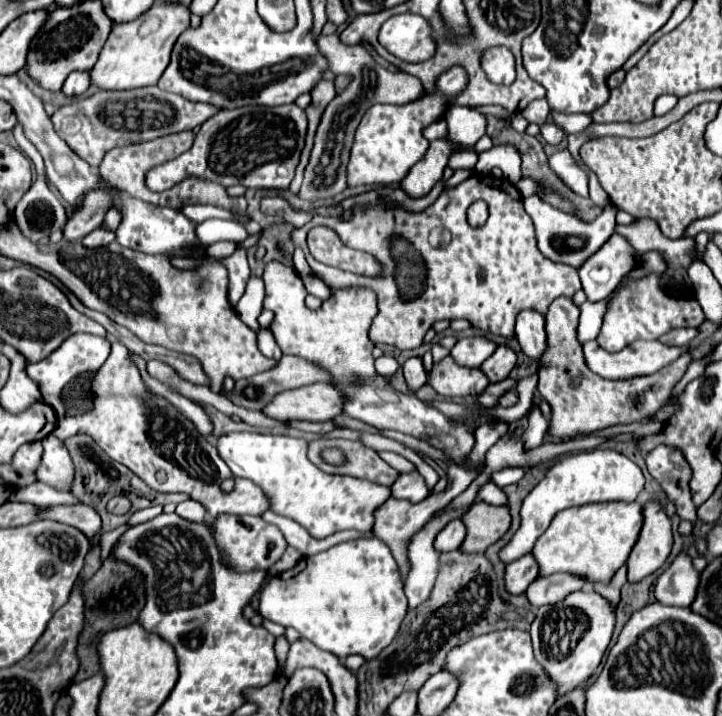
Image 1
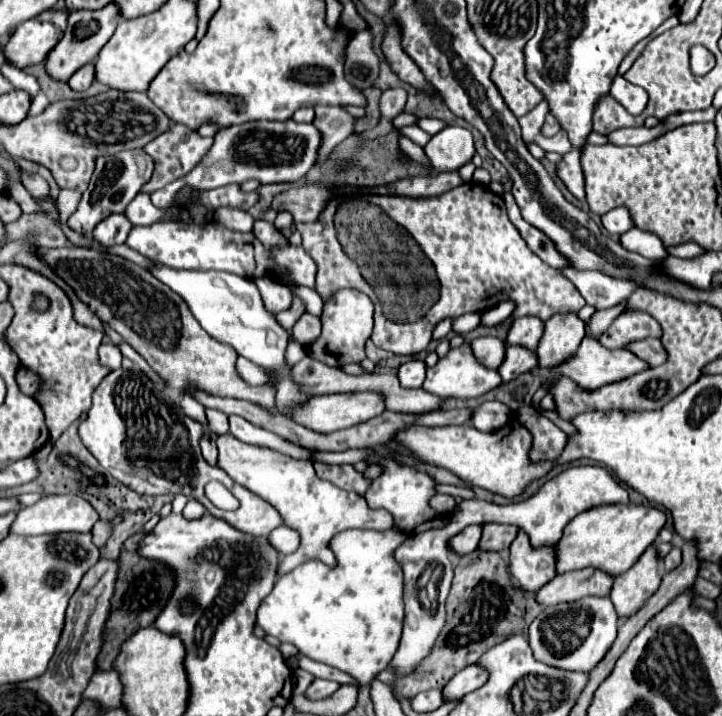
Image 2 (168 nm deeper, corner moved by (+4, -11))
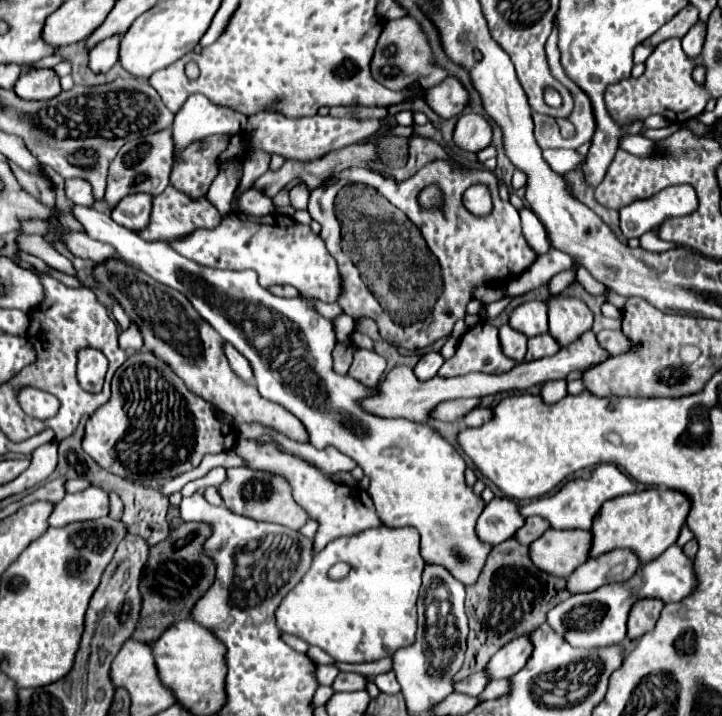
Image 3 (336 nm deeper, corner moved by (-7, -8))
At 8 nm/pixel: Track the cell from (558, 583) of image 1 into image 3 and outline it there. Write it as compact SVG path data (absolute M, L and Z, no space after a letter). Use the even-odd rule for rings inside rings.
M608 552L608 556L598 556L596 560L586 560L568 576L568 592L590 592L604 584L626 582L638 568L636 556L632 552Z

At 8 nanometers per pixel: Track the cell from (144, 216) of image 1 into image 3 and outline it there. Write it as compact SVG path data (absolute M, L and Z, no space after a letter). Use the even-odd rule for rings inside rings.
M232 212L224 216L216 228L196 228L194 232L176 240L168 240L166 244L202 266L254 270L260 276L260 284L264 288L272 284L292 284L302 296L324 302L336 302L340 294L340 274L336 260L328 254L322 238L314 234L310 226L298 224L288 216L268 214L264 224L260 218Z

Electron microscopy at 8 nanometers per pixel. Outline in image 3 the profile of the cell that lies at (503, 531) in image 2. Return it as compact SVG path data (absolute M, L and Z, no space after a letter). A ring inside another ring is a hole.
M540 516L526 518L524 526L514 534L514 538L516 538L520 544L528 546L528 544L532 544L532 540L540 538L540 536L542 536L542 532L544 532L548 526L550 526L550 524L548 524L544 518L540 518Z

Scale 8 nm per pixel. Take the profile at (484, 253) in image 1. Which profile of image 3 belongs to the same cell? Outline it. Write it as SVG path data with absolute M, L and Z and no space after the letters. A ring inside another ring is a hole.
M444 160L430 162L426 168L422 168L418 174L414 174L406 182L394 182L392 178L384 178L384 176L380 176L376 172L370 172L370 170L364 170L364 168L348 168L340 174L336 174L322 188L318 188L310 194L308 212L310 212L312 220L316 220L322 226L320 238L326 242L326 248L334 256L334 260L338 264L338 270L340 270L342 292L338 296L338 306L352 318L364 316L364 318L370 318L370 320L378 322L380 336L386 342L390 342L392 346L406 348L406 350L420 350L420 348L426 348L426 346L434 344L436 340L448 336L452 332L456 320L464 318L466 304L474 298L474 290L478 286L492 288L492 286L498 286L500 282L508 284L512 278L520 276L524 270L528 270L538 260L538 254L528 246L528 242L522 234L518 210L510 202L506 202L498 196L496 176L488 170L456 170ZM344 184L366 184L376 188L376 191L380 192L388 202L392 202L396 208L400 208L420 228L428 248L438 258L440 268L442 268L444 288L442 288L442 294L440 294L440 298L436 300L436 304L432 308L426 306L428 302L426 302L426 296L424 296L424 308L430 310L424 320L414 320L412 324L406 324L406 326L396 324L384 312L384 308L374 298L374 294L366 288L366 284L360 278L360 270L356 268L356 264L342 250L342 246L340 246L340 224L336 224L332 204L334 204L336 192L340 192L344 188ZM430 184L440 186L440 192L444 196L444 206L440 206L440 208L420 206L418 196ZM472 184L488 186L488 190L492 194L492 212L490 214L474 216L464 208L462 194Z

